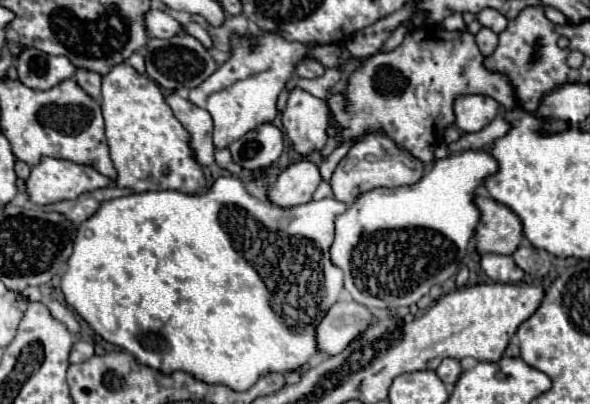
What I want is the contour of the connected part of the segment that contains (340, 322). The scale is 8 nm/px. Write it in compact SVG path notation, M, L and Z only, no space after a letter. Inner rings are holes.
M337 301L315 327L317 351L323 357L339 355L373 321L367 307L355 301Z

